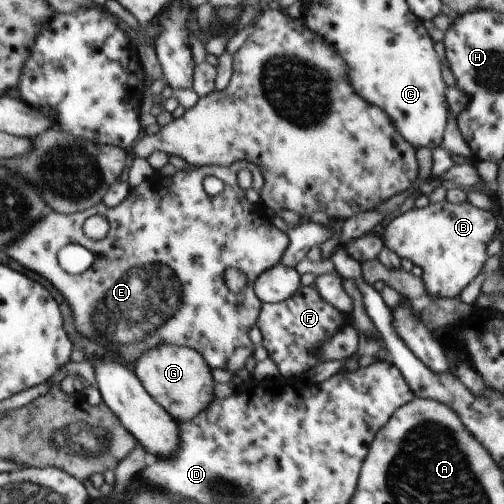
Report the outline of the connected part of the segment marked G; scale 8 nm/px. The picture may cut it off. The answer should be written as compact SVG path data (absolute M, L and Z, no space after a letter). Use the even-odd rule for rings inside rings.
M160 343L153 349L146 349L143 354L133 363L134 373L140 380L142 387L148 392L152 399L170 414L170 417L175 421L190 421L195 418L201 411L204 411L208 404L216 398L213 394L214 380L210 369L204 358L193 350L191 347L179 345L170 345Z

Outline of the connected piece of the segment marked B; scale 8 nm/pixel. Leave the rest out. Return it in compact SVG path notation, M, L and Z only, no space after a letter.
M470 202L430 203L426 208L416 208L396 216L384 230L383 244L395 253L401 260L408 260L412 265L418 266L424 271L421 280L424 282L428 296L431 299L457 298L462 290L470 284L482 271L489 255L486 253L487 245L493 240L498 228L498 222L490 211L480 210L472 206Z

